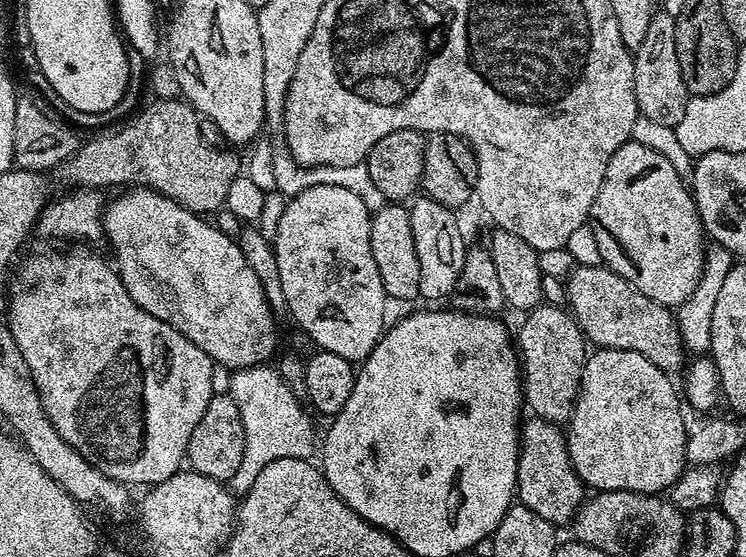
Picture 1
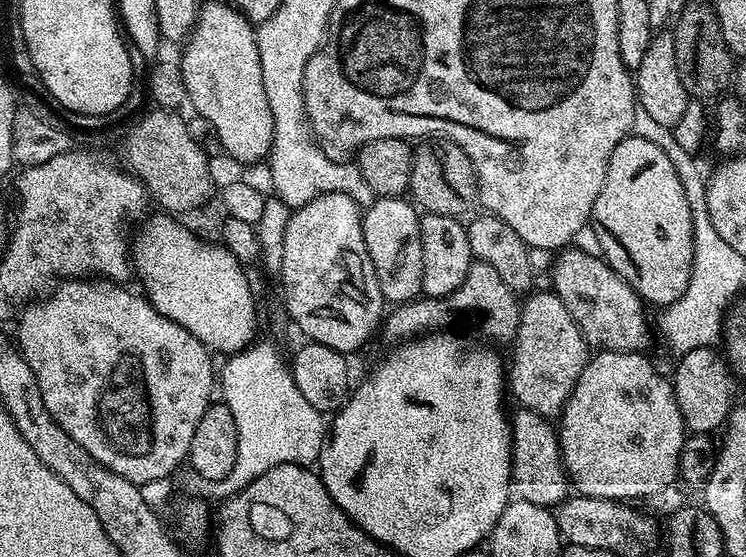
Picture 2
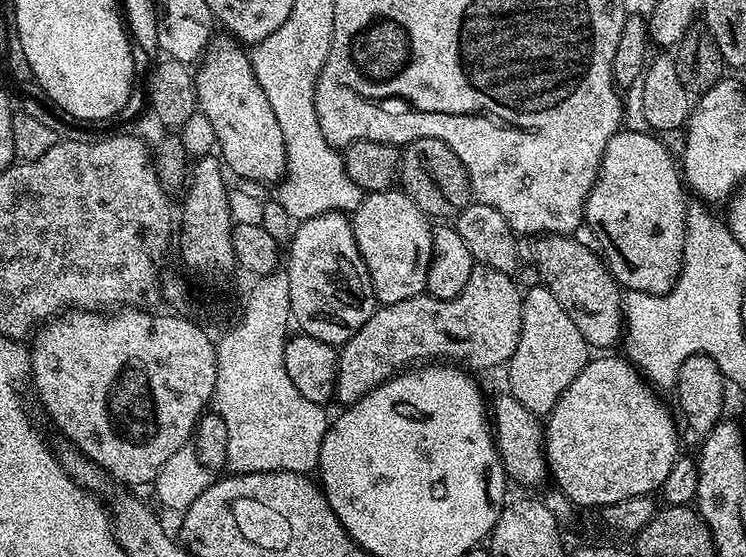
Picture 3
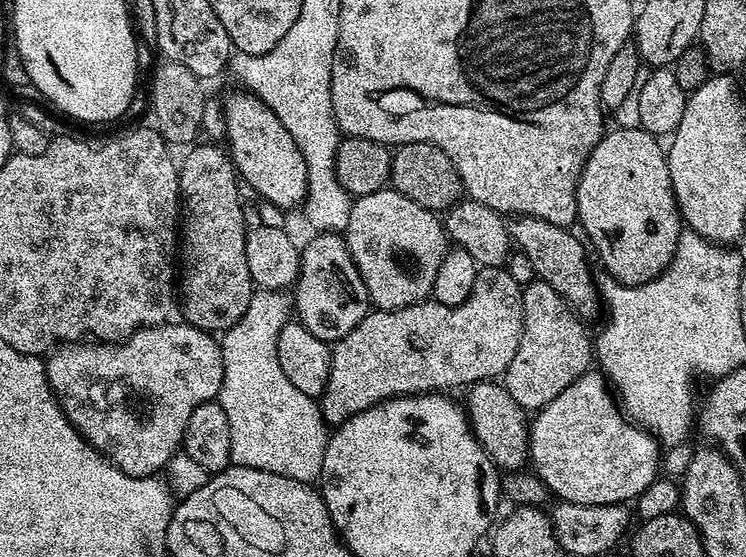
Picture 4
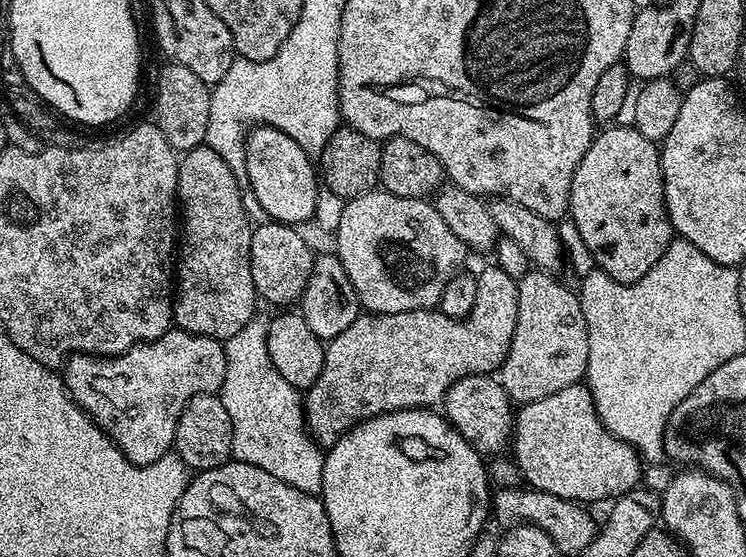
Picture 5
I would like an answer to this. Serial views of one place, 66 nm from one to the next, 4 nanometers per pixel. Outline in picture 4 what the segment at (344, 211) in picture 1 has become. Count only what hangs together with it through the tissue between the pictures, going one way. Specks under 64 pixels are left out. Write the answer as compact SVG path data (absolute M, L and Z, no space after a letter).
M322 232L313 237L308 245L303 245L300 253L300 273L294 285L294 312L310 334L335 342L350 334L350 330L368 316L368 291L343 235Z

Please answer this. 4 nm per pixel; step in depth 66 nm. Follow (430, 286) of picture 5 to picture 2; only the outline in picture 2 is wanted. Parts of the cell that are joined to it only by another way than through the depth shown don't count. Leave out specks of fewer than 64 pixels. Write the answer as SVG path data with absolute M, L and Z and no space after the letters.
M381 196L363 209L362 215L362 238L385 301L395 306L417 299L422 292L422 234L417 209L407 199Z

